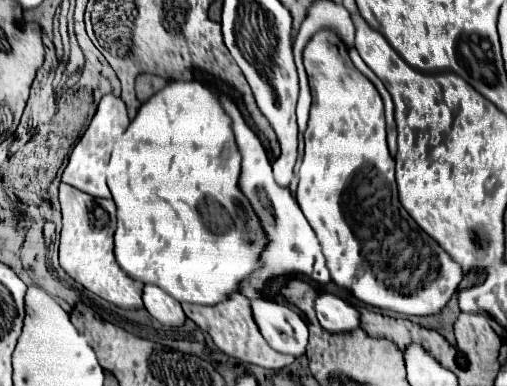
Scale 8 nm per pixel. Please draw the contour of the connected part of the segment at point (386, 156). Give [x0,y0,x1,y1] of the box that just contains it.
[297,29,465,315]

